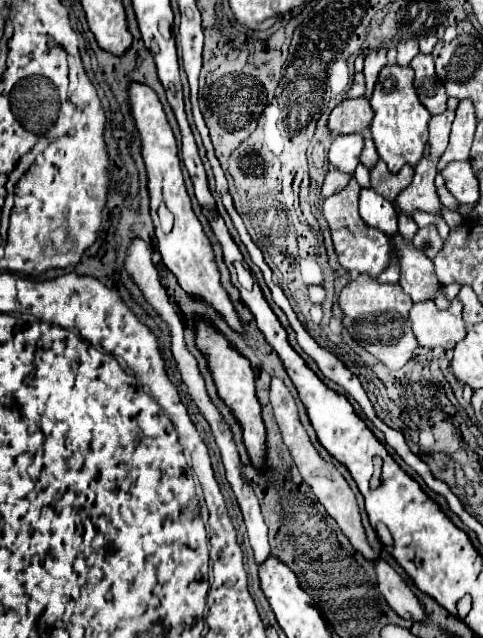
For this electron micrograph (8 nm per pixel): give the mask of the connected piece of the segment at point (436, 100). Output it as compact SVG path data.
M416 54L412 58L412 62L410 62L410 68L416 72L414 86L416 86L420 102L428 108L428 112L430 114L446 112L448 94L446 94L446 88L444 88L442 80L434 72L434 60L432 60L432 56Z

